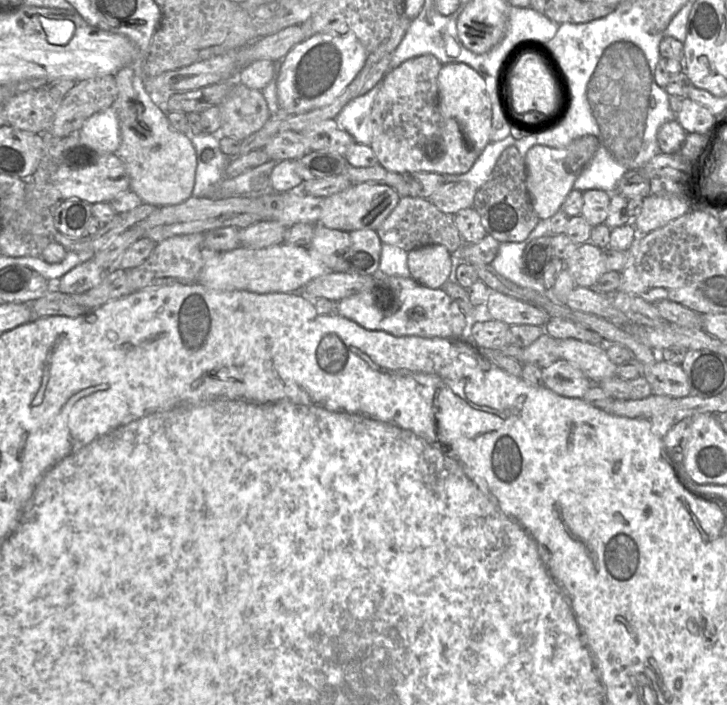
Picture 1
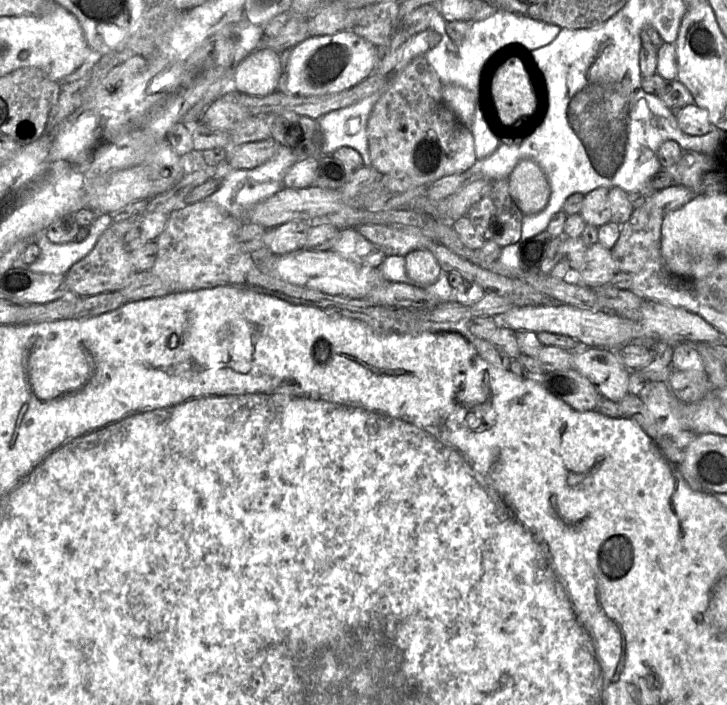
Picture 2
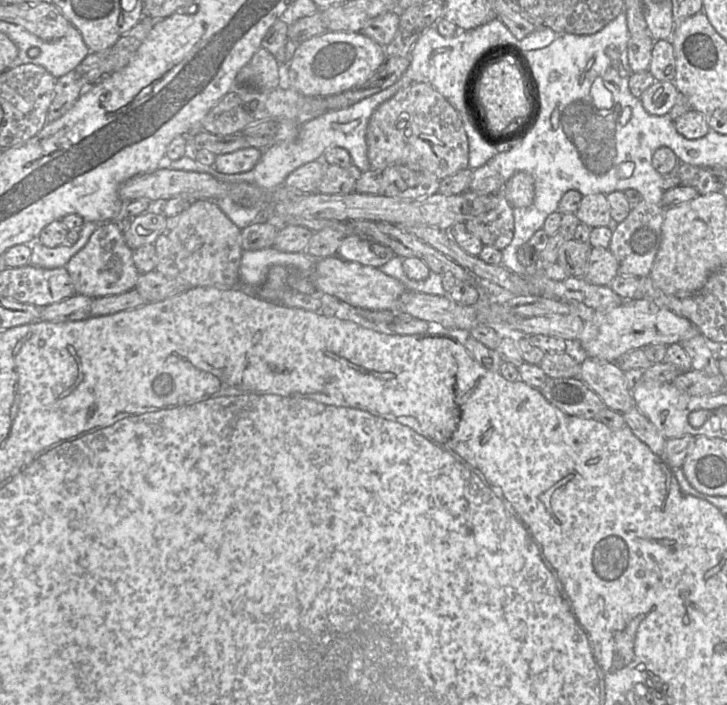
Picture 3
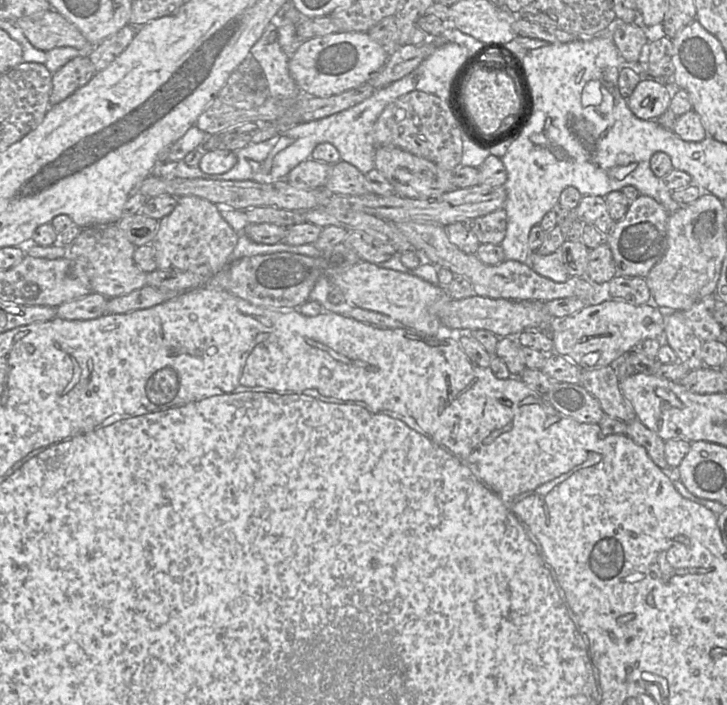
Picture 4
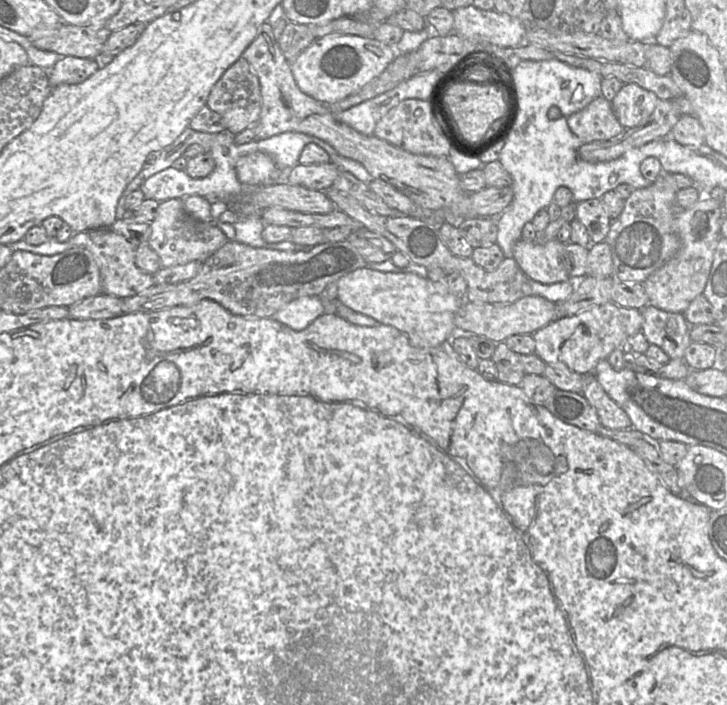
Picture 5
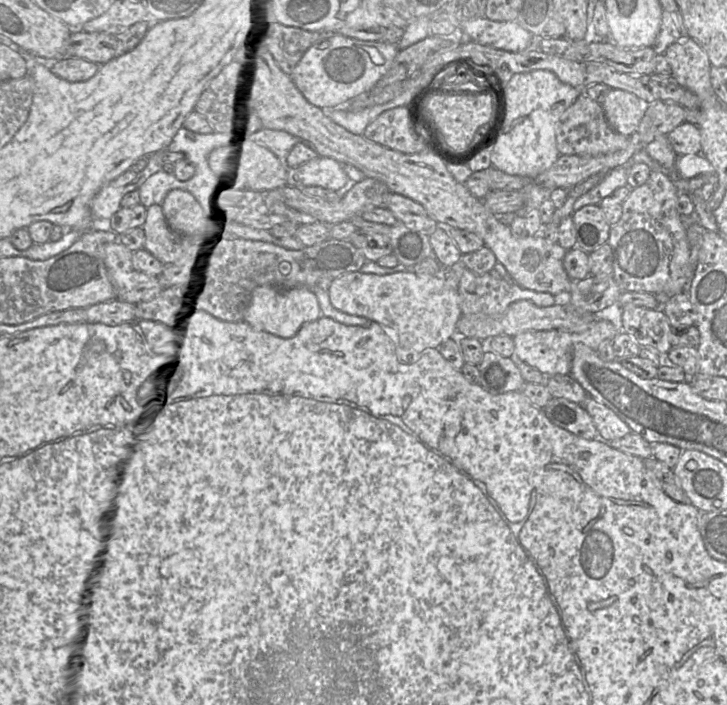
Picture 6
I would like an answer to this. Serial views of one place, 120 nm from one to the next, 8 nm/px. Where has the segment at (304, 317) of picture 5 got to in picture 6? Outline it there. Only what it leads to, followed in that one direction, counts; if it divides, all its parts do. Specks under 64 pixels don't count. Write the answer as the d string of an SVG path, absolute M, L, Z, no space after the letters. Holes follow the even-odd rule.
M272 286L255 288L244 313L243 321L258 331L268 332L288 339L296 335L305 324L319 319L322 315L318 299L308 287L281 289Z

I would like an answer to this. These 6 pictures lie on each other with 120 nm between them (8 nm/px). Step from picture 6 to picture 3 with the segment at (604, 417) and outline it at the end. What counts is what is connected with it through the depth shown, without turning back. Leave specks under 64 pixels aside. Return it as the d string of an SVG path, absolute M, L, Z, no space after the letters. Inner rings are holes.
M580 356L580 379L601 398L607 408L622 414L634 407L634 401L631 391L626 385L624 372L615 362Z

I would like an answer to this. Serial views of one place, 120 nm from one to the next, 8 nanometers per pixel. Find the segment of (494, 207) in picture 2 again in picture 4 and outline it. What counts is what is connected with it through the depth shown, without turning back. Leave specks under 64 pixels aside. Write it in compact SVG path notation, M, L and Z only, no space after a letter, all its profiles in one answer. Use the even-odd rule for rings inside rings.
M501 208L488 215L471 219L464 223L473 232L480 244L501 245L506 235L507 214Z

